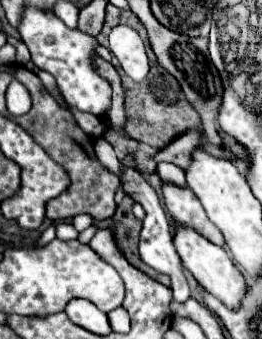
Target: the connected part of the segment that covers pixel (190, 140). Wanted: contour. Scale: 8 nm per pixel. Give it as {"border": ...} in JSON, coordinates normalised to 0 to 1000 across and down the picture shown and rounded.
{"border":[[[710,392],[695,404],[679,404],[672,416],[656,416],[634,440],[618,440],[611,451],[595,451],[580,469],[588,481],[656,481],[672,493],[706,501],[725,478],[725,454],[740,445],[740,434],[756,428],[756,392]]]}

